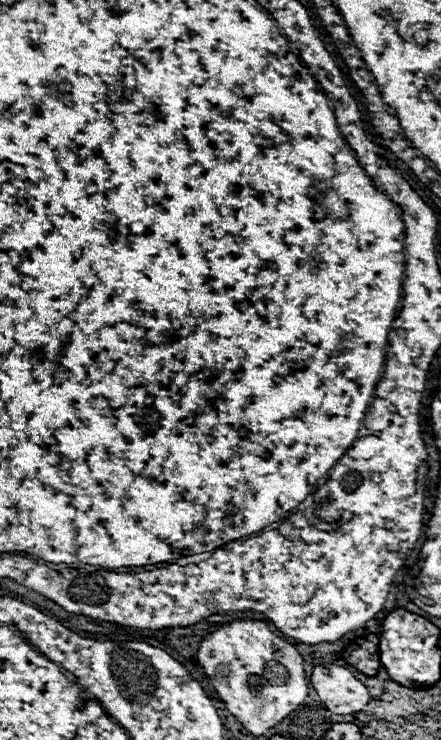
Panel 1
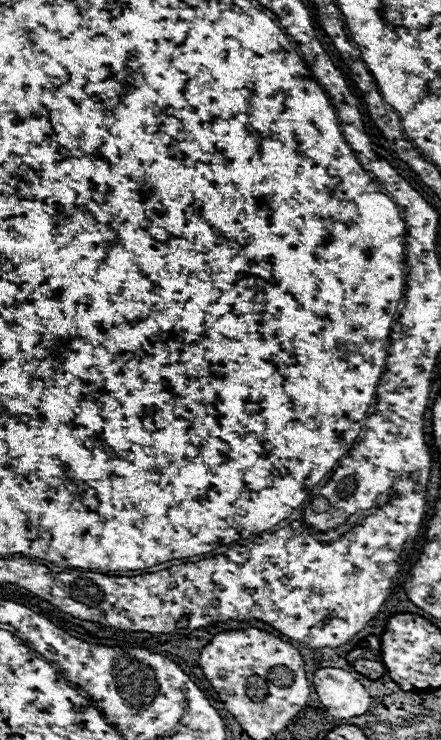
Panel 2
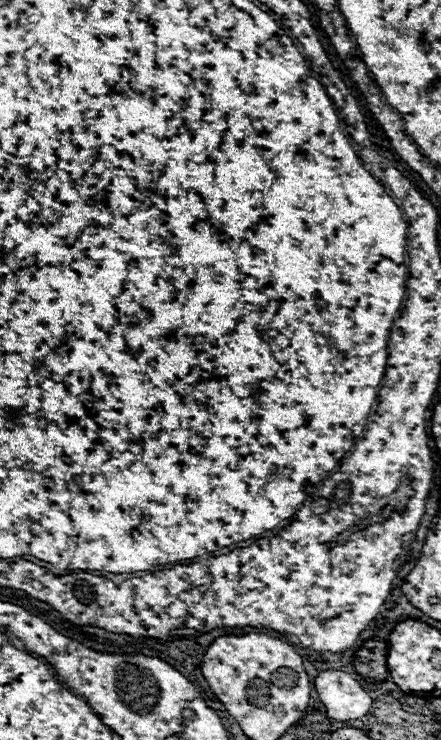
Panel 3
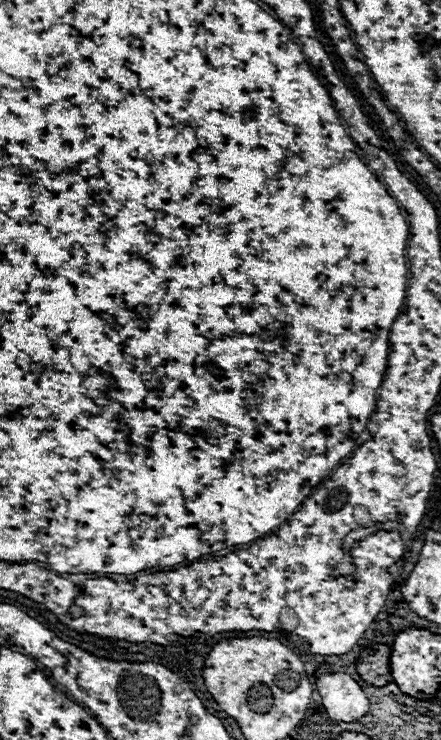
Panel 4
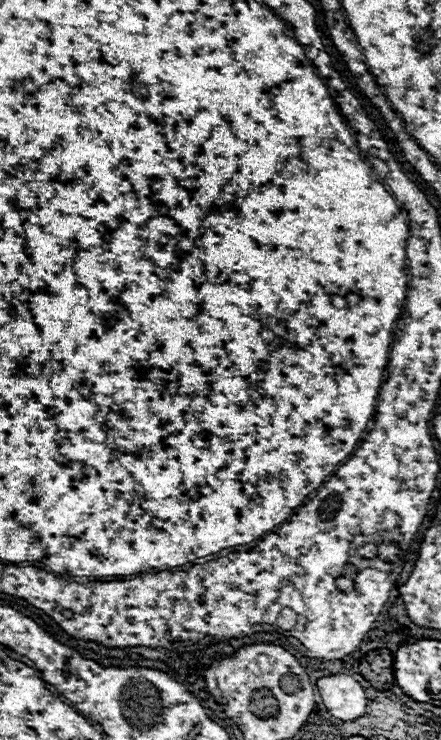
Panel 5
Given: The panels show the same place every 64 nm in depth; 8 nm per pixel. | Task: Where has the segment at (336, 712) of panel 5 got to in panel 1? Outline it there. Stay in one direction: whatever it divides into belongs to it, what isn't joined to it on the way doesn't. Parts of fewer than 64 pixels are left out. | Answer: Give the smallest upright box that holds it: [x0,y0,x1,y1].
[310,666,370,714]

